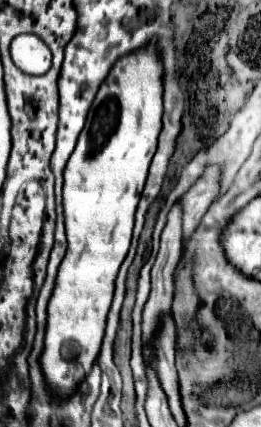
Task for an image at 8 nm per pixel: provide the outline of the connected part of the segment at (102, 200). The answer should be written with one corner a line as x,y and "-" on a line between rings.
154,42
118,58
94,98
86,126
64,168
68,252
48,304
46,342
40,358
44,376
58,396
74,392
100,352
114,280
130,248
134,212
162,130
162,84
164,64

